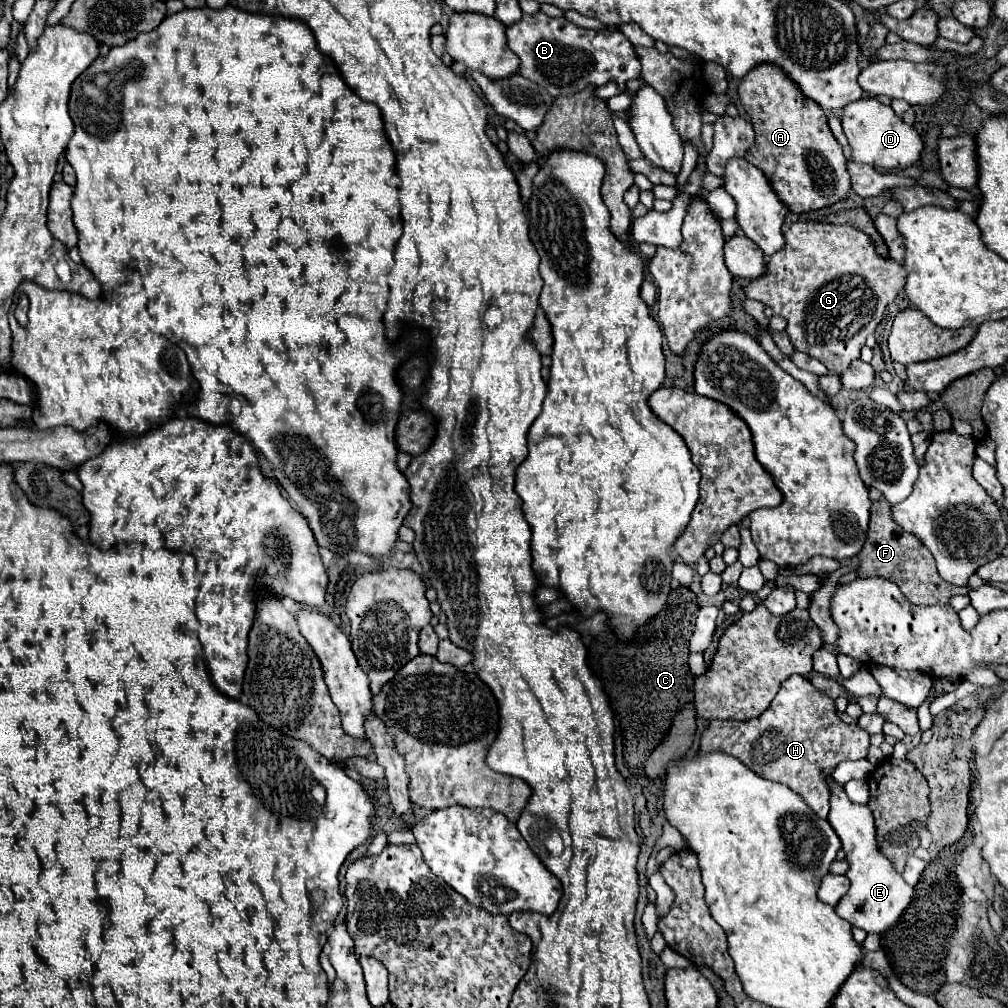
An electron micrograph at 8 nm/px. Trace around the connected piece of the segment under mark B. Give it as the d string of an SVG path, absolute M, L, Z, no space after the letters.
M542 11L528 15L506 27L508 47L520 57L520 75L544 87L552 97L574 95L586 87L600 87L616 83L626 91L630 79L640 77L640 59L634 45L618 27L608 29L582 29L564 17L554 19Z

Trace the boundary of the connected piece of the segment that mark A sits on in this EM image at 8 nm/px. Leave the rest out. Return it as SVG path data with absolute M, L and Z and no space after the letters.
M754 67L740 81L738 95L756 131L756 141L746 151L744 159L768 177L772 189L788 211L808 213L848 197L852 191L850 173L846 169L848 159L828 127L826 113L818 103L804 99L780 67Z

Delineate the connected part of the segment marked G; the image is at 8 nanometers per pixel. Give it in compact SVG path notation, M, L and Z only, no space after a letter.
M798 221L784 233L786 245L768 259L768 273L746 287L746 297L756 299L770 307L774 315L788 321L786 333L798 351L808 353L822 361L832 373L844 373L848 365L860 357L860 349L866 337L874 333L882 321L884 309L904 289L906 271L892 259L884 259L876 253L870 237L854 227L836 227L830 223Z

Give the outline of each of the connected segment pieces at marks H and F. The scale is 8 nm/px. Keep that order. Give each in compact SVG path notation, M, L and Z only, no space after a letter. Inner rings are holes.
M790 675L776 693L772 705L756 719L710 721L700 737L698 755L722 751L740 759L748 769L764 779L772 779L798 793L820 817L828 817L826 775L840 761L864 759L868 753L868 733L858 725L848 725L836 715L834 699L820 693L806 677Z
M870 491L870 529L868 539L862 551L854 557L858 565L858 577L884 577L900 587L900 591L912 601L914 605L946 605L952 595L966 595L968 585L952 585L940 579L934 555L930 549L912 533L904 531L898 523L894 523L890 513L890 503L880 495L880 491ZM862 563L862 565L860 565Z

